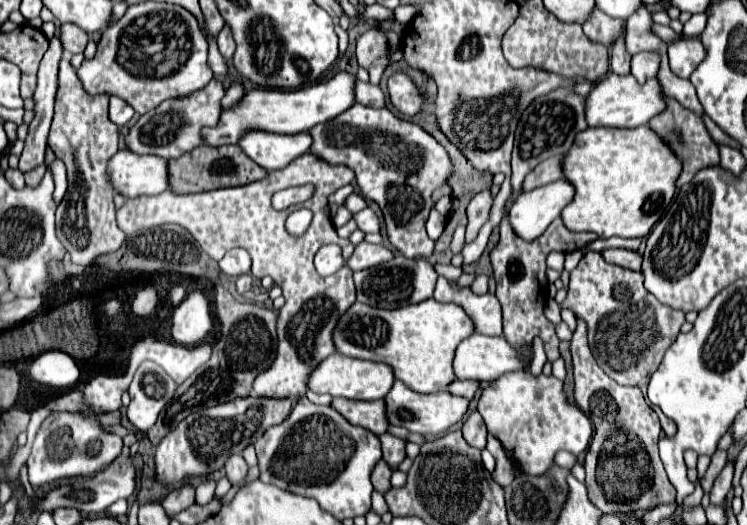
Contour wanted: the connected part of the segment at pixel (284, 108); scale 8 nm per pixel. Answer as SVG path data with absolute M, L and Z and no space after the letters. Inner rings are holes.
M337 72L333 78L327 82L319 82L307 88L299 90L249 90L243 100L231 108L223 110L219 126L215 128L205 128L205 142L209 146L223 146L223 144L237 144L237 140L243 136L245 130L257 128L257 130L267 130L267 132L279 132L279 134L297 134L297 132L307 132L315 124L333 120L335 116L343 114L355 104L355 76L349 72Z

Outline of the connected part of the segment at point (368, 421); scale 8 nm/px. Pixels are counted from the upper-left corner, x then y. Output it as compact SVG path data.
M335 398L331 406L337 412L341 412L355 426L363 426L363 428L375 432L377 436L381 436L389 430L389 420L385 420L385 402L383 400L363 402L363 400Z

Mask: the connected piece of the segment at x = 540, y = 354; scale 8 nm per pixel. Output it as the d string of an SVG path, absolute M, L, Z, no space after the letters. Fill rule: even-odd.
M536 337L532 343L533 346L533 360L530 363L529 370L534 376L538 376L542 373L542 369L547 362L547 357L544 350L544 343Z

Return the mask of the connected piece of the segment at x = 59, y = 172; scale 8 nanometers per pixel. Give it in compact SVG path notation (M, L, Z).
M53 160L49 164L53 176L55 176L55 194L53 194L53 200L59 204L67 192L67 172L65 164L61 160Z

